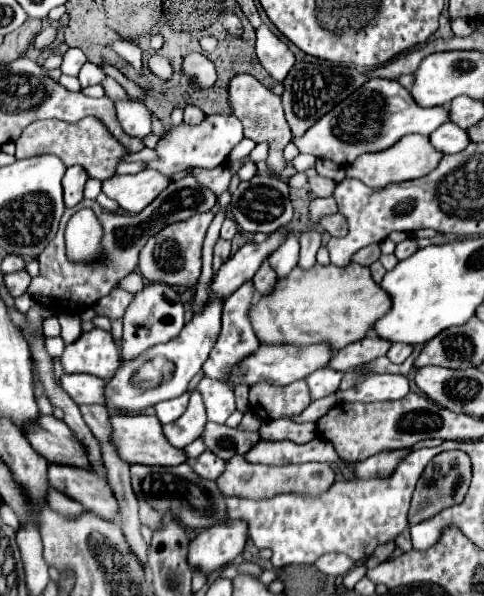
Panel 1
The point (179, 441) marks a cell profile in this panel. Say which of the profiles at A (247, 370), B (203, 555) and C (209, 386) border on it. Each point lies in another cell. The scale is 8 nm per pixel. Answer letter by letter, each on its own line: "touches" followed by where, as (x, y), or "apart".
A: apart
B: apart
C: touches (203, 403)

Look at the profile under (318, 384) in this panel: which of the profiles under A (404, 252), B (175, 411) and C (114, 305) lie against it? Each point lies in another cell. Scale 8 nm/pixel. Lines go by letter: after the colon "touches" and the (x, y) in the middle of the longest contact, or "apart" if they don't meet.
A: apart
B: apart
C: apart

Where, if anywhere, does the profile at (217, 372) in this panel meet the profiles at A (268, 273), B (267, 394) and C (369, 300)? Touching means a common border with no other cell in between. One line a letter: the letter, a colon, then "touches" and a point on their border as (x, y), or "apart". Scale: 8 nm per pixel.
A: touches (254, 286)
B: apart
C: touches (249, 322)

